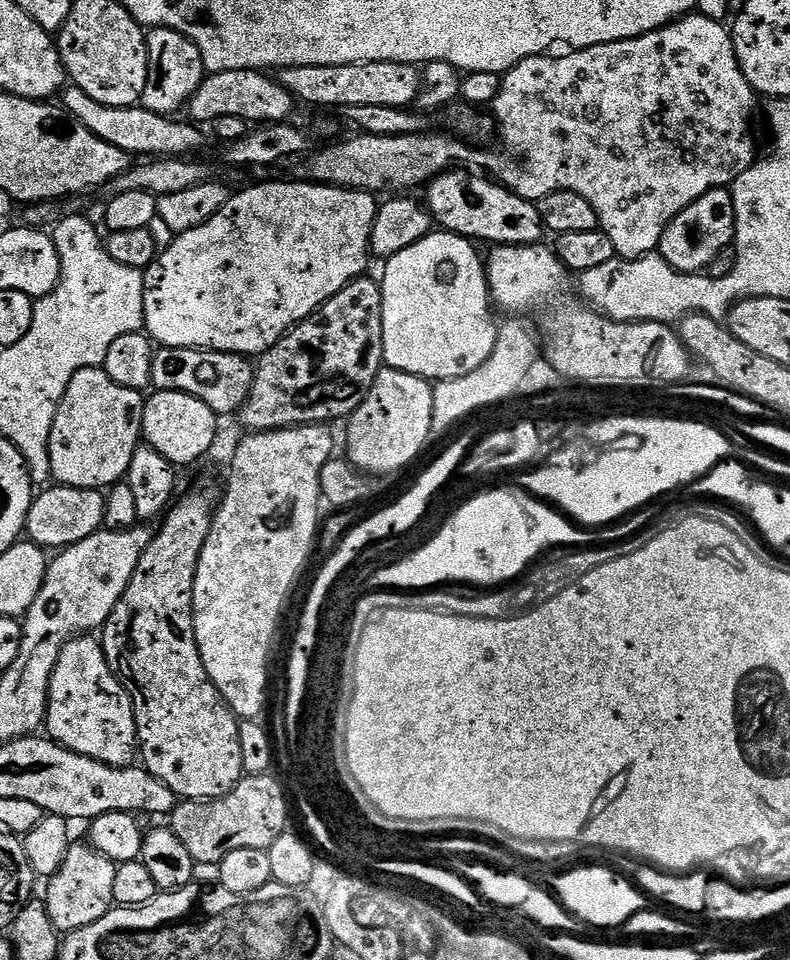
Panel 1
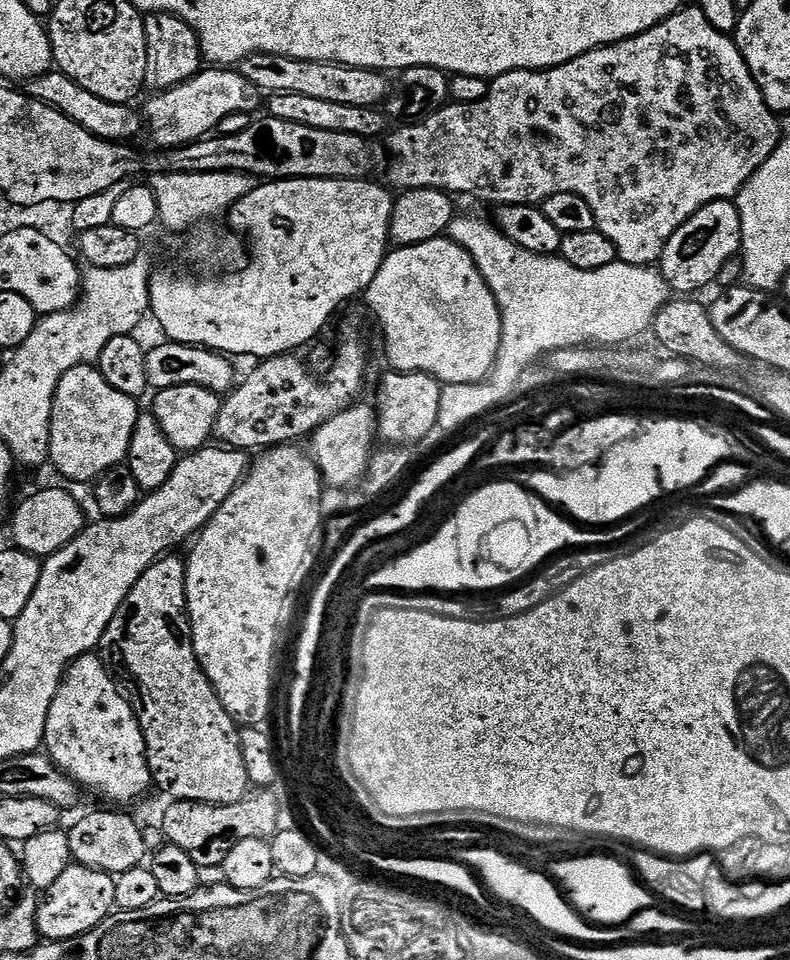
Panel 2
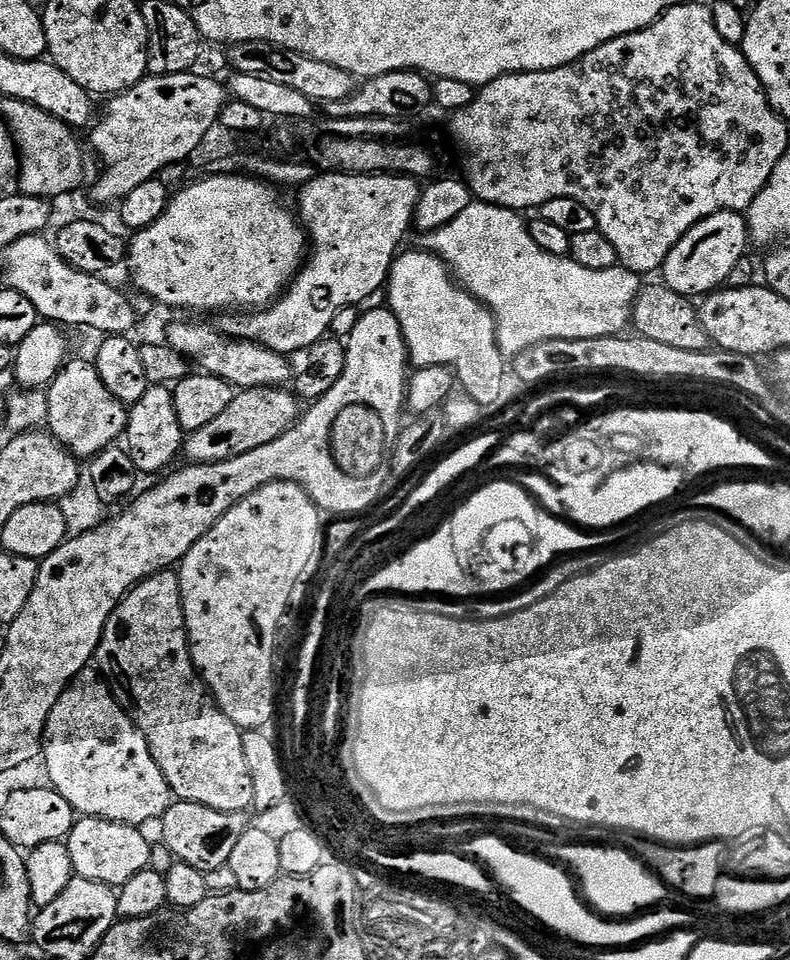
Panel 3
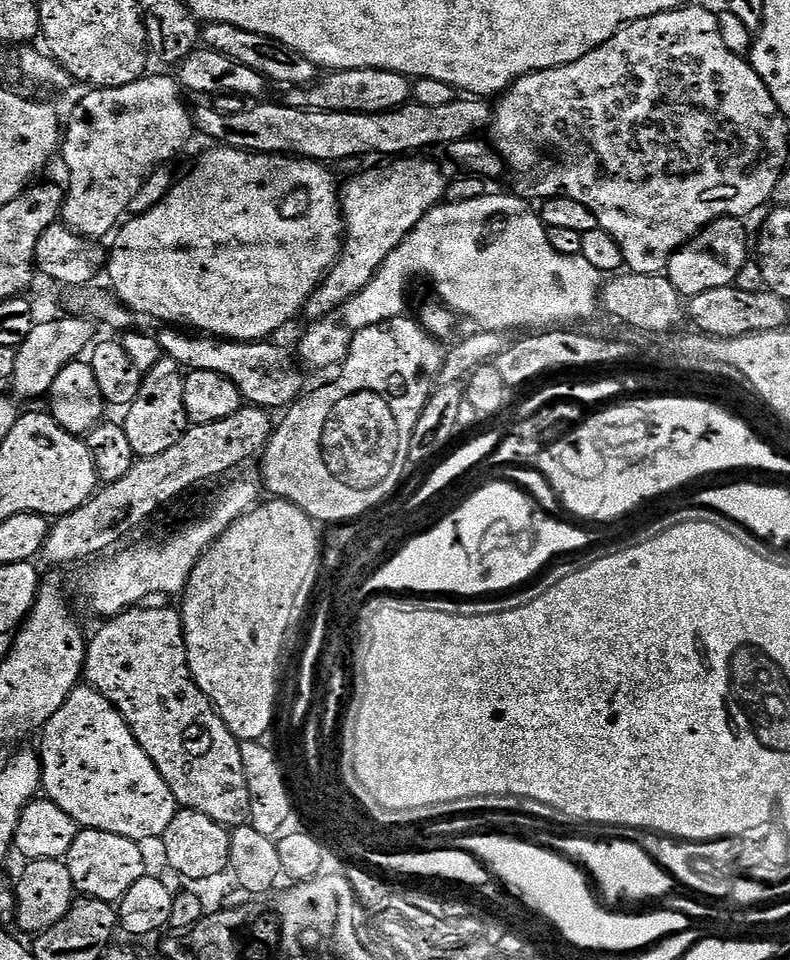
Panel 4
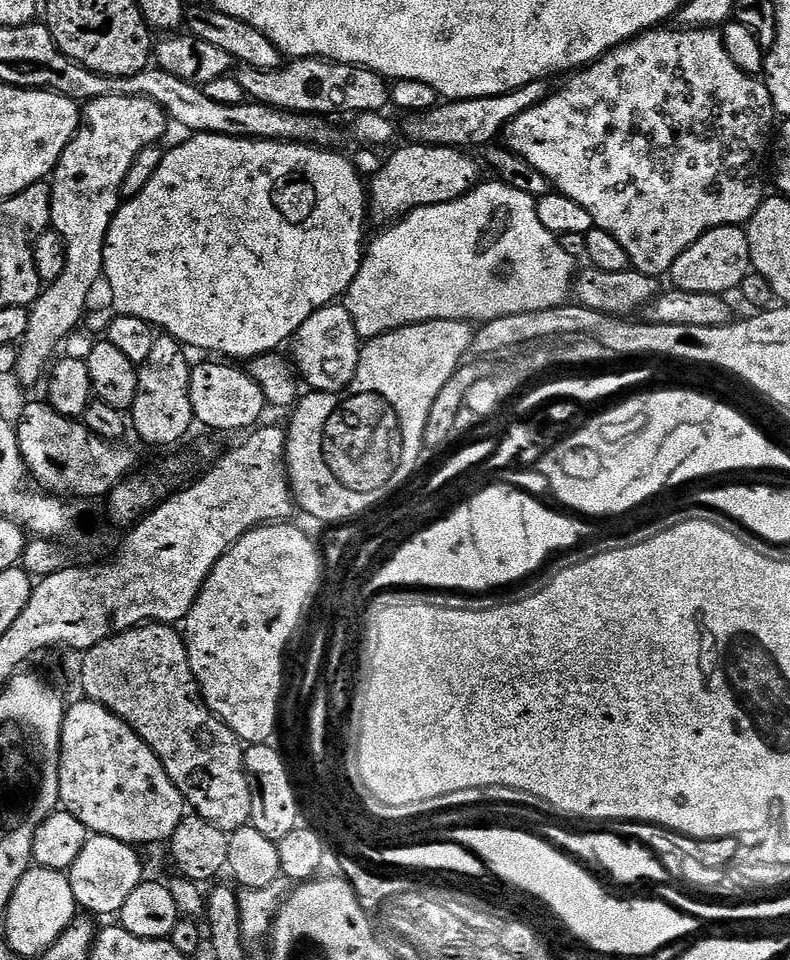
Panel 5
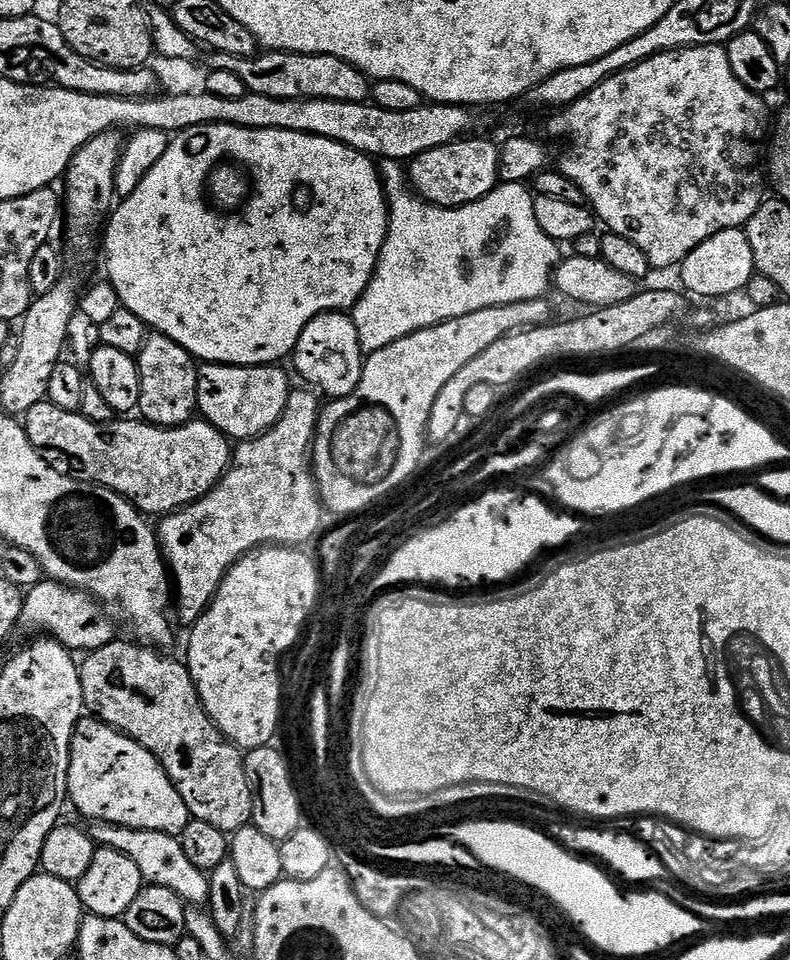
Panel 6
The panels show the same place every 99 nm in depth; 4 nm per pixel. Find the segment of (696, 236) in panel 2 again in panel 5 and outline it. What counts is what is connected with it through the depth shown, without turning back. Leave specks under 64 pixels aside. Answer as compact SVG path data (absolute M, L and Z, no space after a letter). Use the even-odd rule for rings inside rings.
M729 226L727 228L711 228L698 242L694 242L685 250L674 262L670 273L670 279L673 280L675 287L681 292L715 292L717 294L728 294L731 288L739 289L745 278L747 278L752 268L752 259L750 258L750 242L748 233L743 227Z

